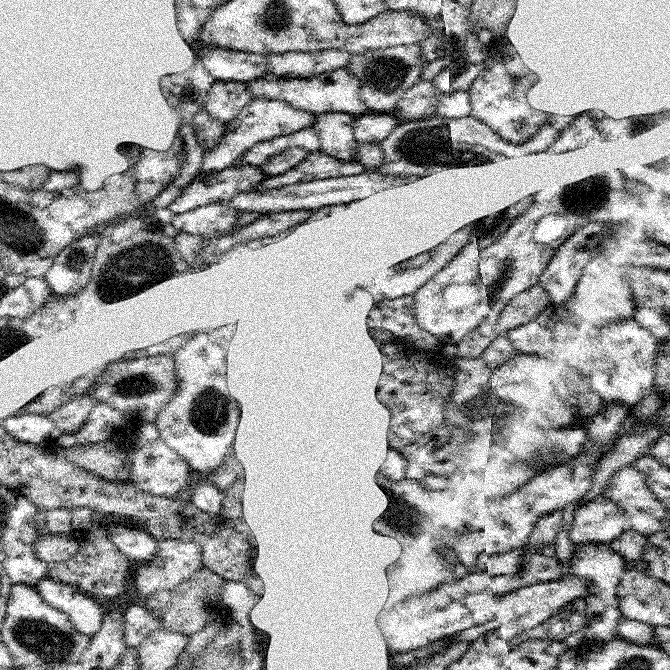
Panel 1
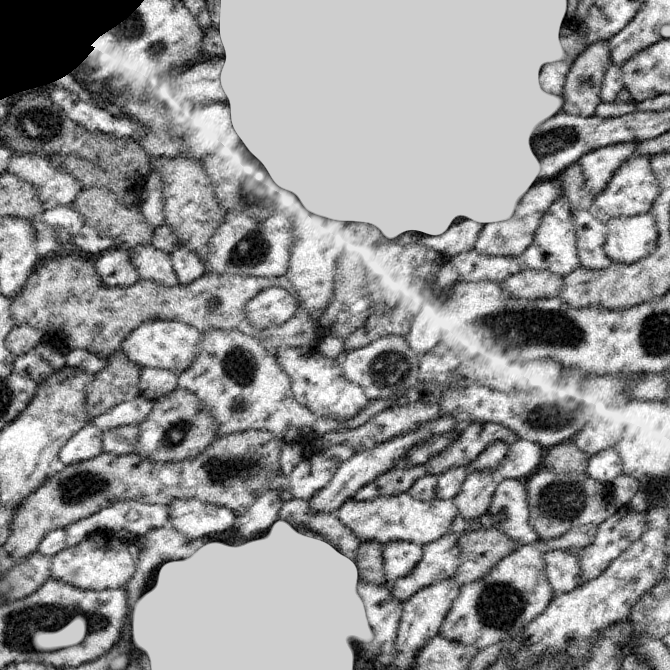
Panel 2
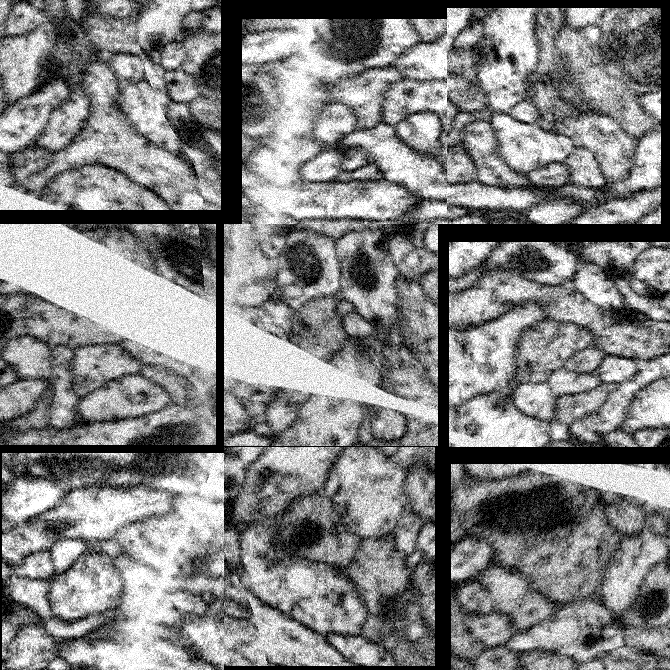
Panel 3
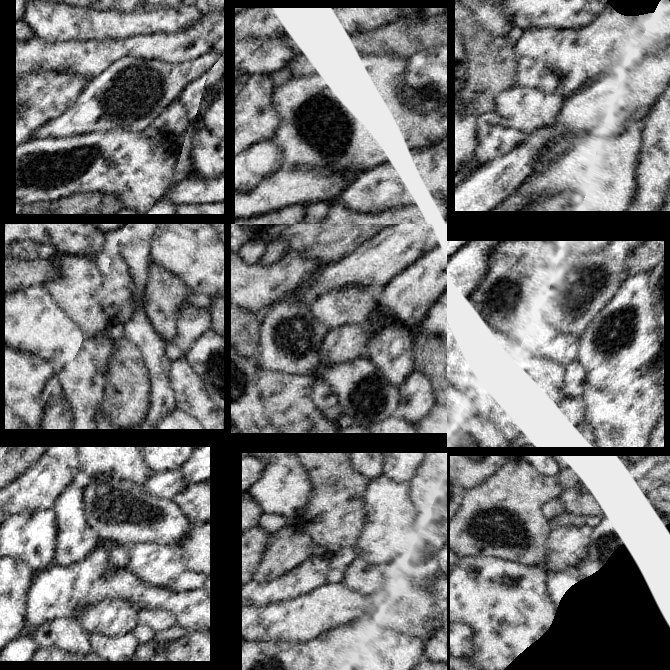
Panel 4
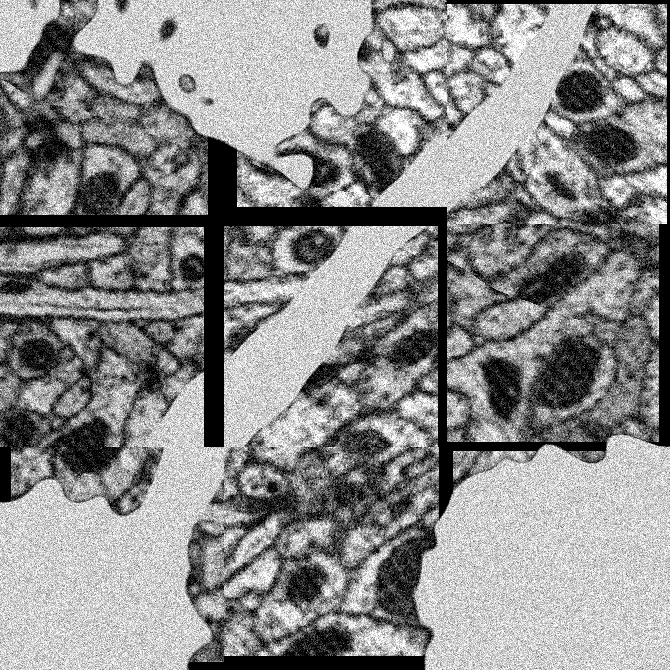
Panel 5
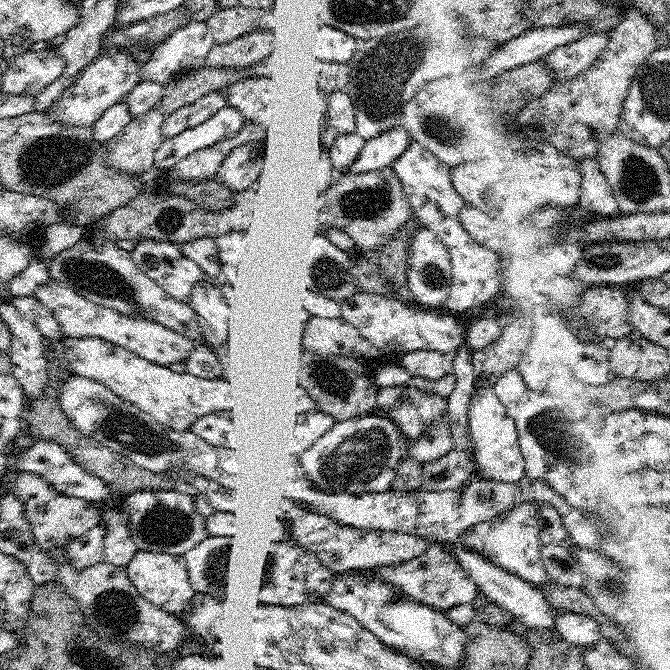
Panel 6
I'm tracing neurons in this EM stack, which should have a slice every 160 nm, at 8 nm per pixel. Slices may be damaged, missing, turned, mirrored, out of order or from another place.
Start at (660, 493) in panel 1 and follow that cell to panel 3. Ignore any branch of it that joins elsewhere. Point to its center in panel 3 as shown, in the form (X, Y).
(27, 497)

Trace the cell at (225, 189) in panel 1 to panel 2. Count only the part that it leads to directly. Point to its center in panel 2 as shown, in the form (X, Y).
(393, 481)

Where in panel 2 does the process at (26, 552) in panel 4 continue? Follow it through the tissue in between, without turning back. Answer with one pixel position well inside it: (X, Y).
(139, 517)

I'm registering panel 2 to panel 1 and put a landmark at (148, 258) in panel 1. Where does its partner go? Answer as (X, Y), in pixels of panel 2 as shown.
(254, 479)

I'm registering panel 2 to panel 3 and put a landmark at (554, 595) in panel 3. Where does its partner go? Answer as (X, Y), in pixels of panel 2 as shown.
(44, 261)

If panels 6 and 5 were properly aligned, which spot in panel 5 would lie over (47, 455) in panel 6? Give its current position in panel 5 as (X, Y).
(621, 424)

